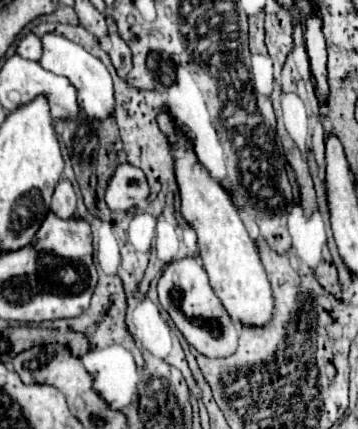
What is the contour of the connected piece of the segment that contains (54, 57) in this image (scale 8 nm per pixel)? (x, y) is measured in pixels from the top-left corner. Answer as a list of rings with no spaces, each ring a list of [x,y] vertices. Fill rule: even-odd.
[[[47,32],[41,36],[41,44],[43,44],[43,54],[39,64],[59,76],[65,76],[75,88],[77,88],[77,102],[79,106],[97,120],[107,118],[113,112],[113,82],[111,82],[111,74],[107,72],[107,68],[103,66],[101,60],[97,60],[95,56],[91,56],[83,46],[67,40],[65,36]]]

